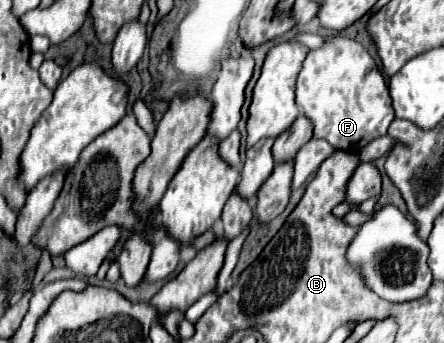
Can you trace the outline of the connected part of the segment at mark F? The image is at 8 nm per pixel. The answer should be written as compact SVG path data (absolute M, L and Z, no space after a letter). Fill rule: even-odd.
M337 33L327 35L319 49L307 53L297 77L297 105L313 123L313 137L351 153L357 153L371 139L385 135L395 119L389 89L373 57L361 43Z

